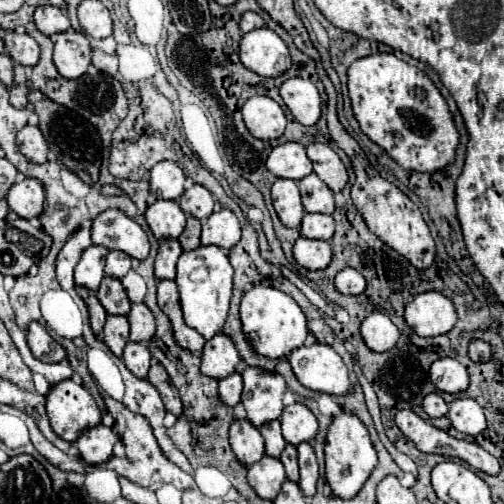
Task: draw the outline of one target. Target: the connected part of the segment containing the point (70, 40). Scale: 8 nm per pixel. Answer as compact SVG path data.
M74 30L60 32L54 44L54 64L62 78L80 78L90 66L92 46L84 34Z

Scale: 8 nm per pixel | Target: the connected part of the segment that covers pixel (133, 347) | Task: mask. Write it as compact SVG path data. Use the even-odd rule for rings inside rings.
M128 342L124 348L122 356L126 368L136 376L136 378L146 378L148 368L150 368L150 352L146 344L140 342Z

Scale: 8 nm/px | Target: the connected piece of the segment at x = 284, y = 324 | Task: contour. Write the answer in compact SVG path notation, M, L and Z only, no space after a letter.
M254 286L242 296L240 320L242 320L242 332L246 334L254 352L266 358L288 356L298 346L304 346L304 340L308 336L306 316L300 310L300 306L288 294L272 286Z

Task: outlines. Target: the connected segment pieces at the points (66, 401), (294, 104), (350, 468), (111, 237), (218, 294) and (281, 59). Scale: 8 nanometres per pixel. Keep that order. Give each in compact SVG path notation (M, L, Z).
M62 380L50 388L46 412L52 430L66 442L76 442L84 430L100 424L100 410L92 394L72 380Z
M288 78L280 86L286 108L302 126L312 126L320 118L320 94L310 80Z
M342 412L332 420L332 426L326 436L324 454L326 454L326 482L332 488L332 494L338 498L354 498L354 494L362 490L366 478L370 476L370 472L378 462L366 426L352 412Z
M106 210L92 220L92 244L122 250L136 260L148 258L150 250L146 232L122 210Z
M198 246L194 250L182 252L176 270L176 284L180 290L184 322L196 332L200 332L206 340L210 340L222 330L228 316L232 296L232 266L228 262L228 256L218 246Z
M270 28L246 32L240 42L240 62L258 76L278 76L290 68L290 52L282 38Z

